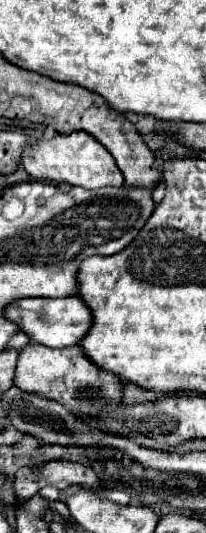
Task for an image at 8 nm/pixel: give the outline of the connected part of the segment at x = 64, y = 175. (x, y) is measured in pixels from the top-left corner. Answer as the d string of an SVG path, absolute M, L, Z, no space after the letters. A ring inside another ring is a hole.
M72 131L68 135L56 133L52 139L40 139L26 145L22 153L22 167L32 179L80 185L86 189L98 189L106 185L118 187L124 183L124 177L108 149L102 147L94 137L90 137L90 133L84 131Z

